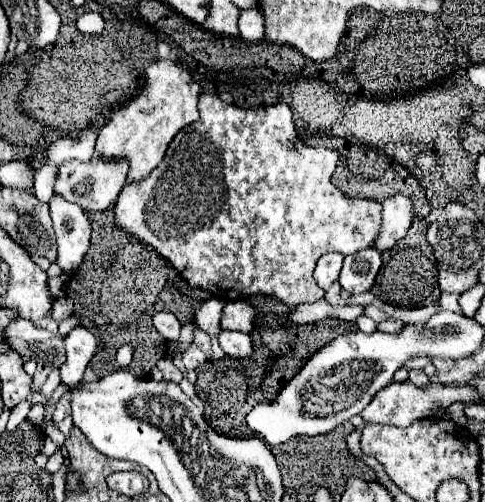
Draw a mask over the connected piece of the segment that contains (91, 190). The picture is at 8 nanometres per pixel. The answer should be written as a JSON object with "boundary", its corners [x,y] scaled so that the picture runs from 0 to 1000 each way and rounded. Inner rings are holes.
{"boundary":[[[196,313],[179,325],[146,321],[118,337],[118,357],[113,357],[109,380],[113,380],[113,388],[126,388],[130,396],[159,404],[171,420],[212,420],[249,384],[249,376],[258,369],[262,337],[266,333],[258,321],[216,321],[216,317],[196,317]]]}

